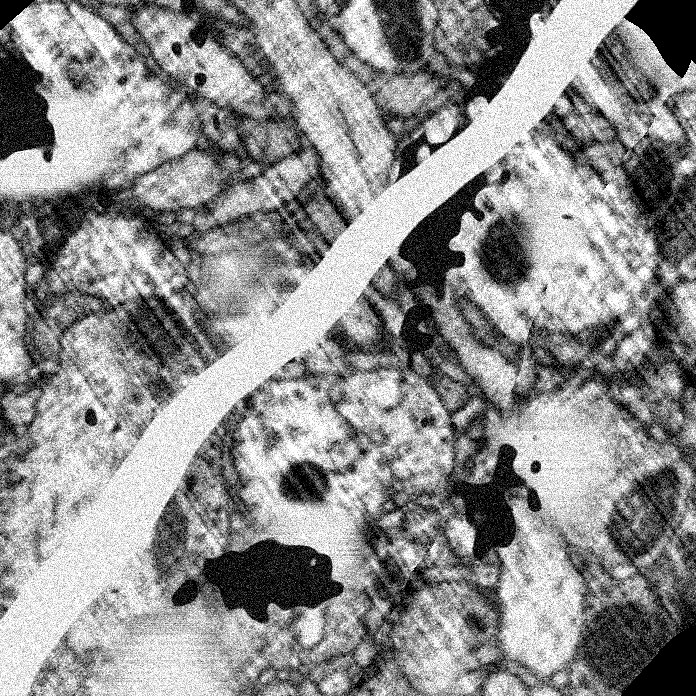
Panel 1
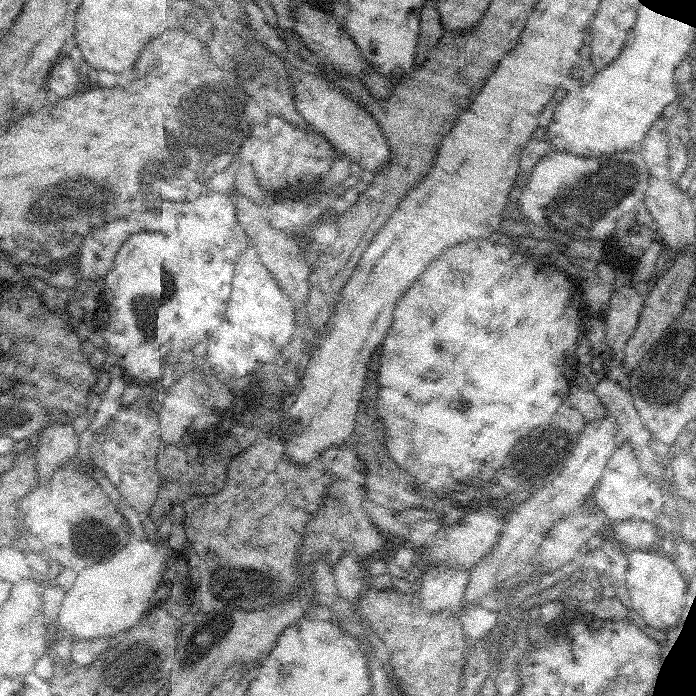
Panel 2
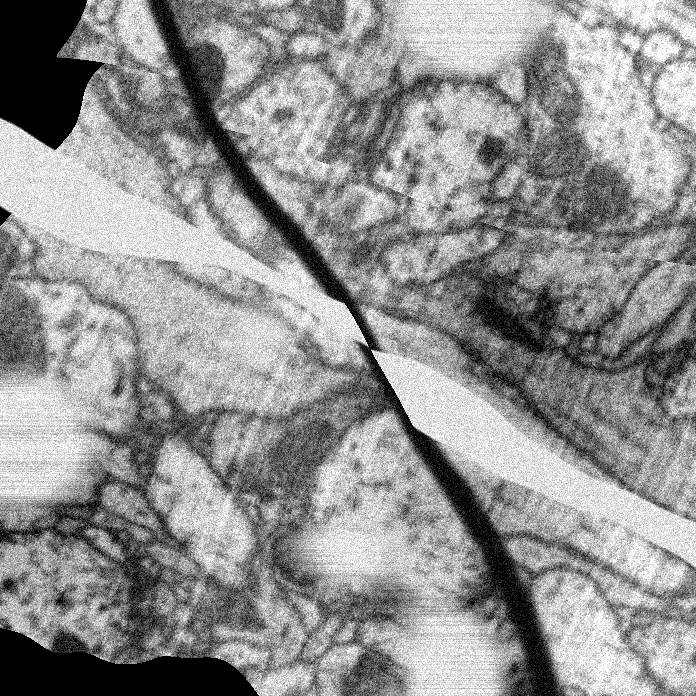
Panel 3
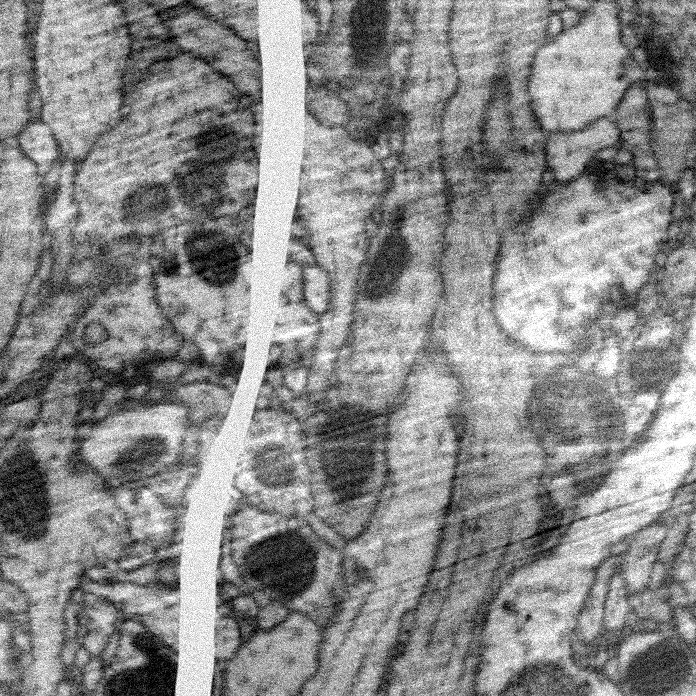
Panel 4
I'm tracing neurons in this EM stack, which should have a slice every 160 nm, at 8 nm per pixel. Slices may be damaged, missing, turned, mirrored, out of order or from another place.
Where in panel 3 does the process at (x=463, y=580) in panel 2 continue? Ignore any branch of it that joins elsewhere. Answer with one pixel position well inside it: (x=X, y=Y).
(x=117, y=461)

